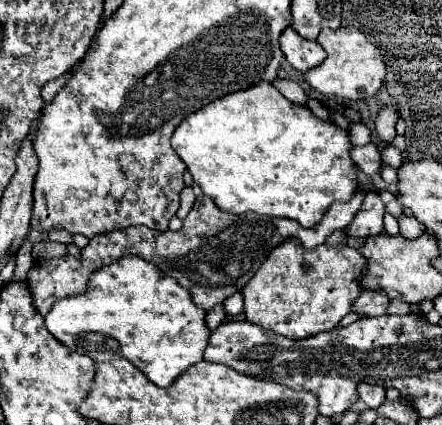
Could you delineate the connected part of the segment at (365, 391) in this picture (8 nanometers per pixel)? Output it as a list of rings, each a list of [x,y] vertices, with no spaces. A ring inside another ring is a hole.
[[[359,383],[357,393],[359,393],[359,399],[371,409],[377,409],[385,401],[385,387],[381,387],[381,385]]]

